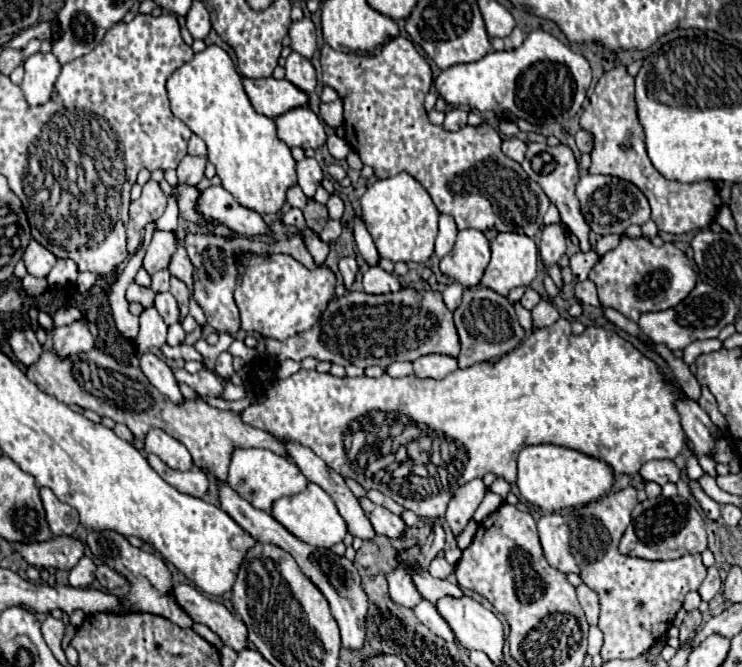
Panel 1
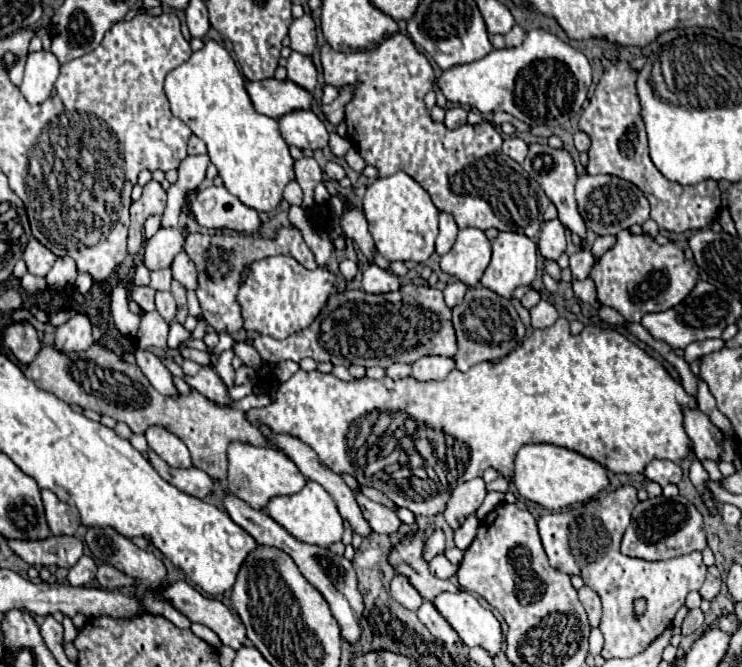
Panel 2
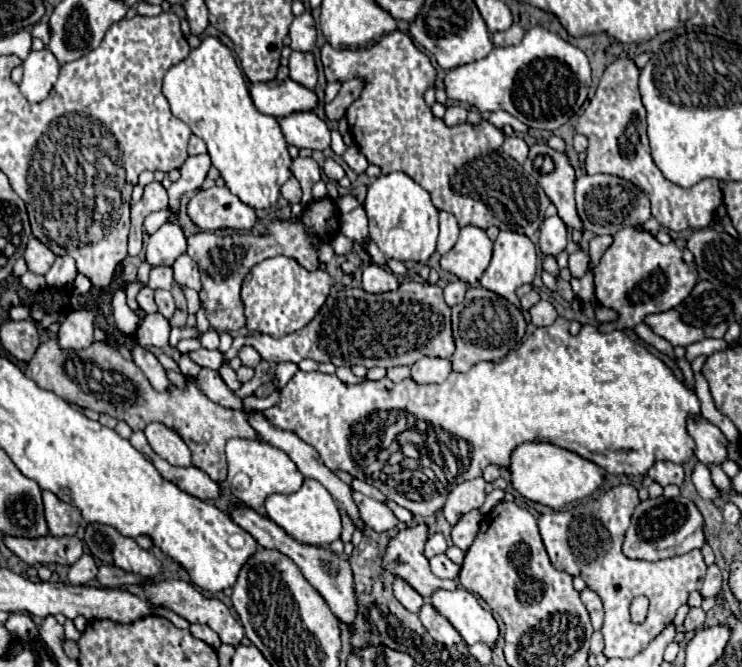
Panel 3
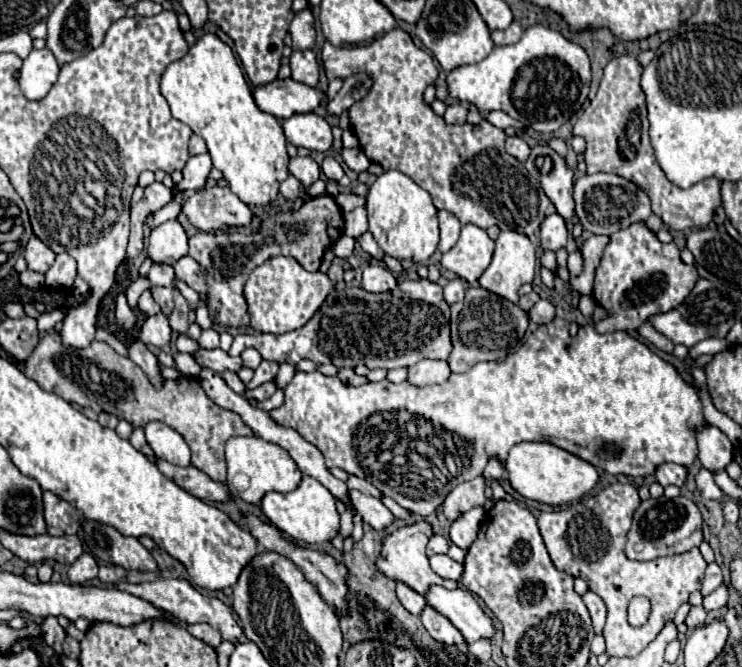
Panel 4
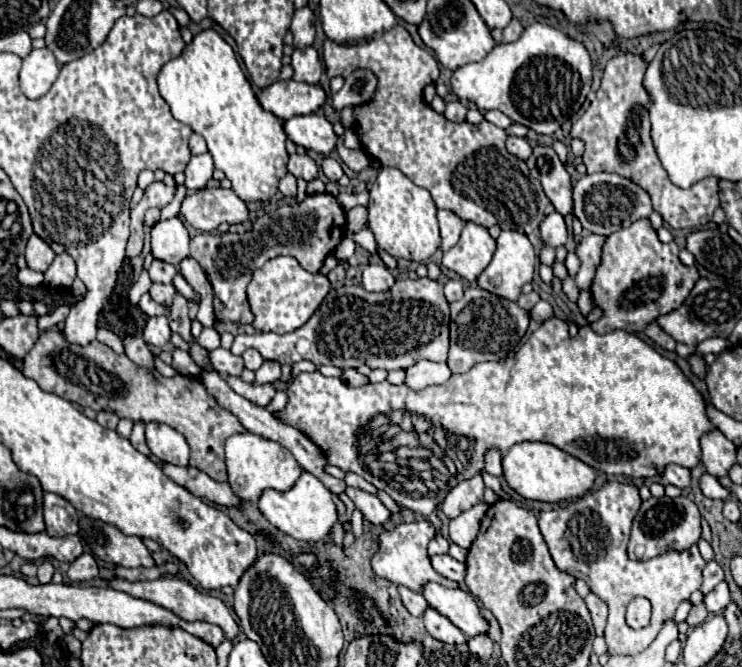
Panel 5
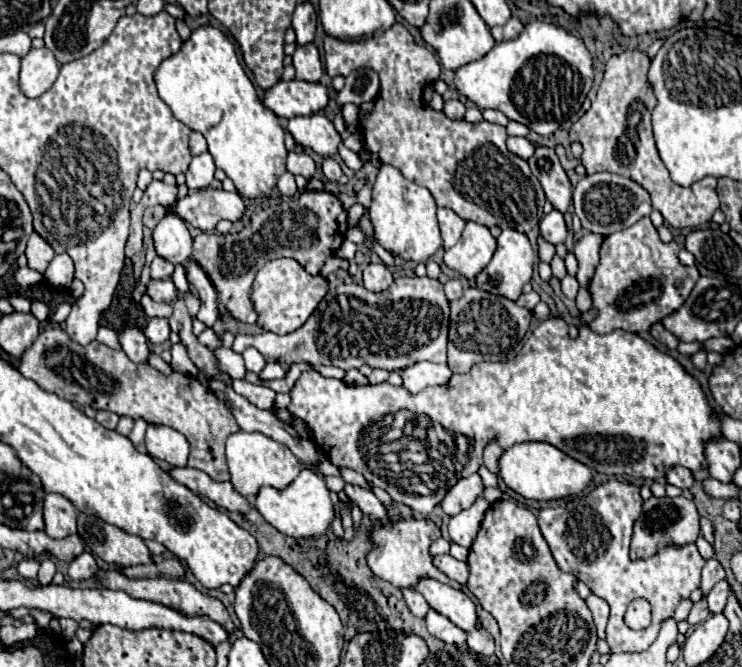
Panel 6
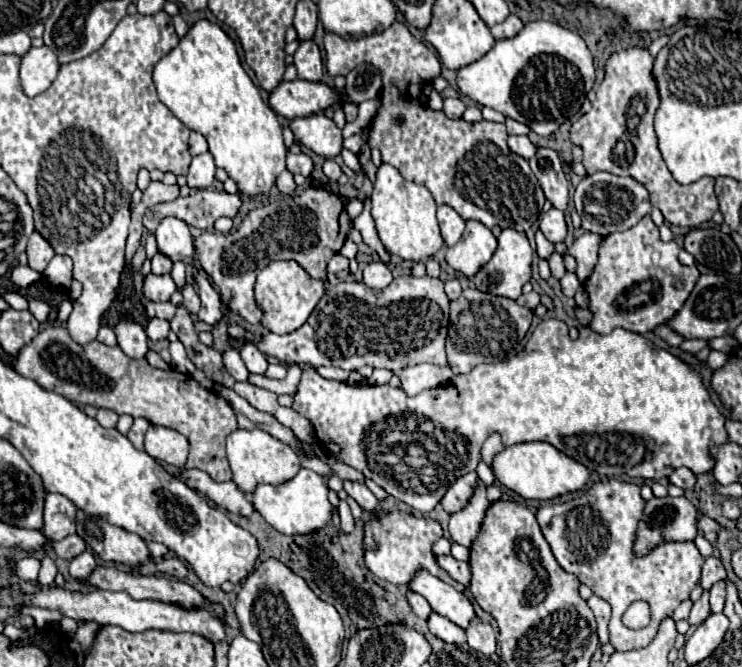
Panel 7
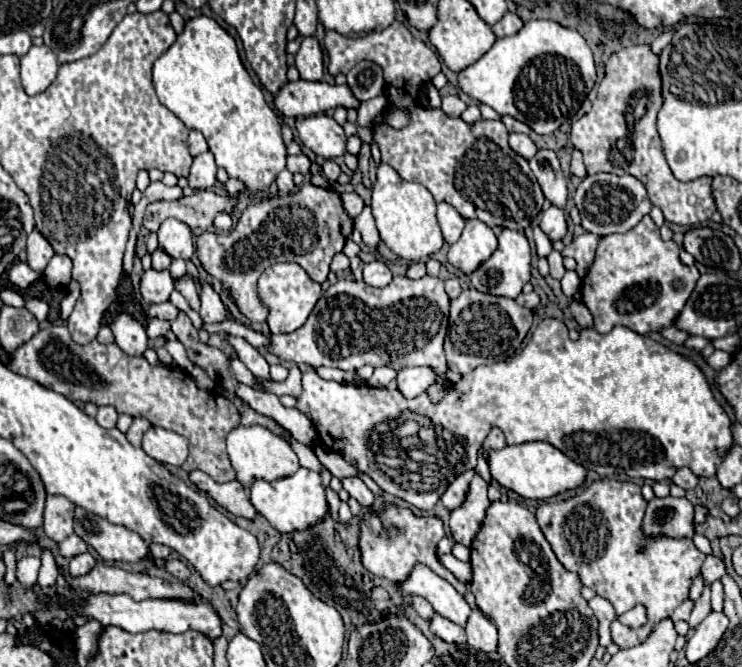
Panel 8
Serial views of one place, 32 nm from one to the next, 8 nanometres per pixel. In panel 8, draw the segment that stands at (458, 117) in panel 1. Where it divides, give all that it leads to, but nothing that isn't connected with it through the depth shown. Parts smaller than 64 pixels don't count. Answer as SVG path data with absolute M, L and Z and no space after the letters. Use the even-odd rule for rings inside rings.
M452 94L442 96L442 110L448 116L460 116L464 112L464 108L466 108L466 102L460 100L458 96L452 96Z

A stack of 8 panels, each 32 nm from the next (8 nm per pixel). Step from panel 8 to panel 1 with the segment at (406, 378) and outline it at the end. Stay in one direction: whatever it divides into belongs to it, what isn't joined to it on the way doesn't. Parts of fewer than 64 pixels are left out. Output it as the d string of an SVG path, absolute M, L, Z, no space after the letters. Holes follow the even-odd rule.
M428 354L428 356L414 360L414 376L420 376L420 378L442 380L444 376L448 376L456 368L458 368L456 358L442 356L442 354Z

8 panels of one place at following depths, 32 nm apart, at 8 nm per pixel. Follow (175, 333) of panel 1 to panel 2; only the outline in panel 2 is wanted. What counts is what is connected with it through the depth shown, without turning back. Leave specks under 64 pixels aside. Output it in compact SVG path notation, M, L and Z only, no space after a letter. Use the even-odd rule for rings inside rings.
M172 324L170 326L170 336L168 336L168 346L170 348L178 348L178 344L182 340L188 340L192 336L190 330L186 330L182 324Z

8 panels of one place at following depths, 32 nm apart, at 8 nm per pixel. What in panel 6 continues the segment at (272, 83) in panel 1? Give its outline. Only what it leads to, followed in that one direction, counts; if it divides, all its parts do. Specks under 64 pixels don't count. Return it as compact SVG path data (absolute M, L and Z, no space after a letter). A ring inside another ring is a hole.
M280 80L274 88L270 88L264 96L264 104L282 118L294 116L310 116L318 110L324 110L330 102L330 90L316 82L308 84L302 80Z

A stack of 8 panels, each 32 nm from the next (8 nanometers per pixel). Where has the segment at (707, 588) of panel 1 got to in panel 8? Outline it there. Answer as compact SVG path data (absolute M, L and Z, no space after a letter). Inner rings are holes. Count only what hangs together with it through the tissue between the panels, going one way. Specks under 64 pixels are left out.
M710 554L710 556L704 560L704 566L702 566L702 578L704 578L704 582L706 582L706 584L712 584L714 580L720 580L724 574L726 574L724 562L722 562L720 558L716 558L716 556Z

